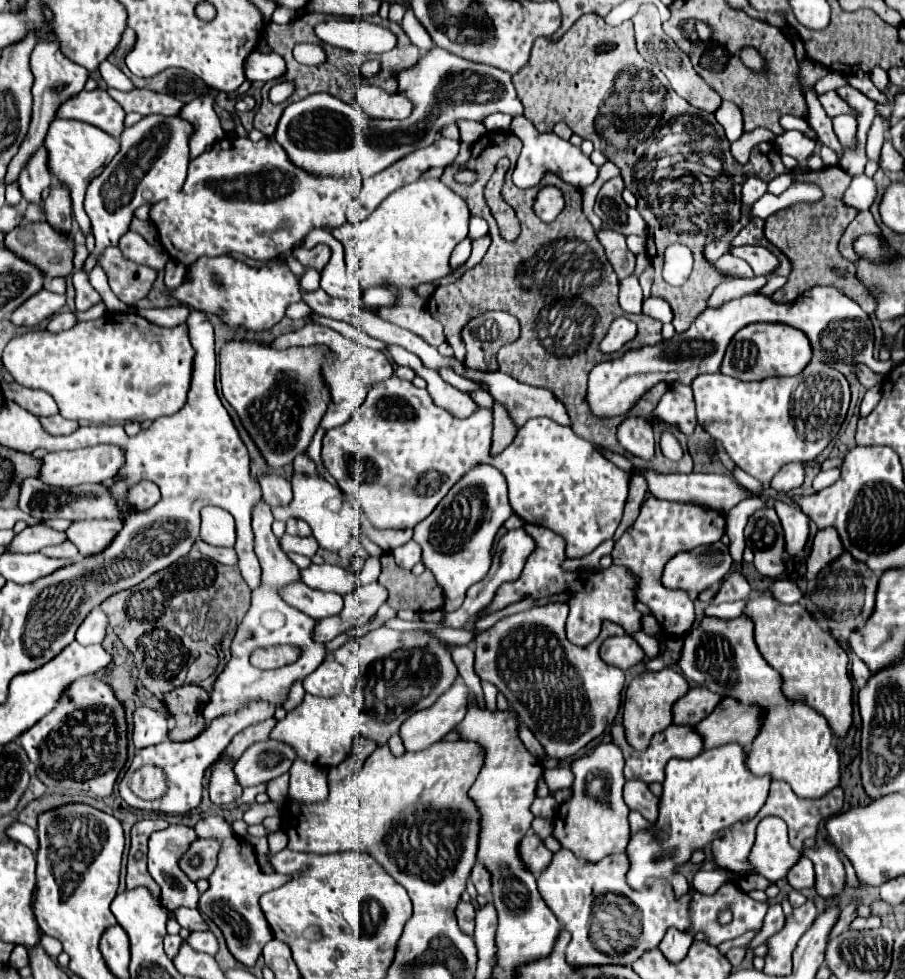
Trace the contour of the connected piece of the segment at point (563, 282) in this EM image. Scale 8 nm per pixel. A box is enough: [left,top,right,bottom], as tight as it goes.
[428,170,662,454]

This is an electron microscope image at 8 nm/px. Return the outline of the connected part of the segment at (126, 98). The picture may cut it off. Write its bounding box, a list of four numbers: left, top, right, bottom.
[106,88,182,116]

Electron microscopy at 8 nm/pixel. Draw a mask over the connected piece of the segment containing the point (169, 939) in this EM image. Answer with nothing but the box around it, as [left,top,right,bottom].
[164,936,184,958]

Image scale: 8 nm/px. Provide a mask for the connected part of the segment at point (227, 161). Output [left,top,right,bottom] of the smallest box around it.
[150,138,362,264]

